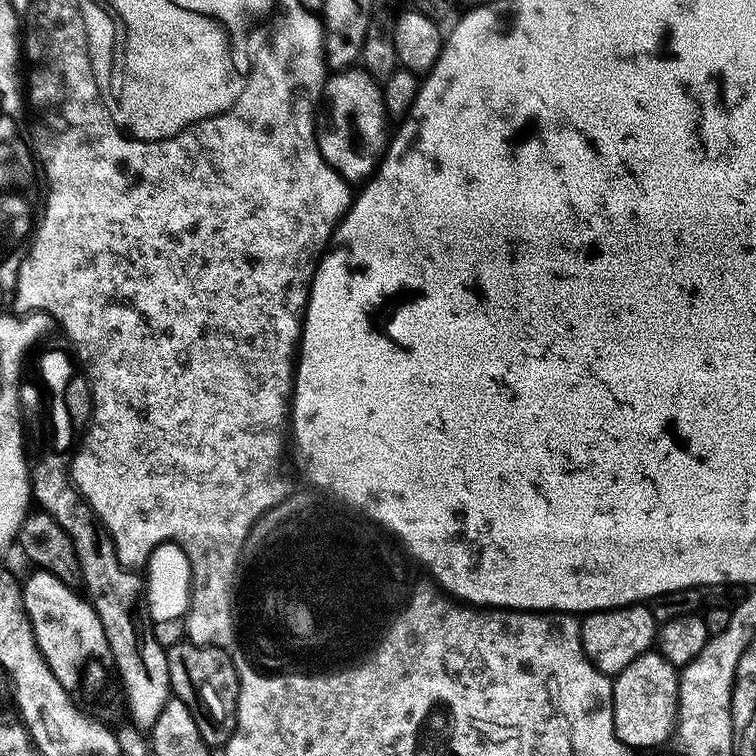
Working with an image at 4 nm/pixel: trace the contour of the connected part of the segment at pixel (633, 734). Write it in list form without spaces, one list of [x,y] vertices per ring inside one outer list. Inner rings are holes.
[[[659,651],[643,652],[626,670],[615,673],[612,680],[612,713],[614,730],[627,748],[656,748],[669,743],[676,726],[676,707],[680,697],[677,665],[671,664]]]

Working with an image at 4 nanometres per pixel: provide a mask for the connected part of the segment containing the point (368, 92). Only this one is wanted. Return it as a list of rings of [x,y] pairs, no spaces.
[[[363,67],[336,70],[324,81],[323,100],[324,105],[318,108],[318,143],[328,165],[349,182],[367,181],[379,168],[390,143],[390,117],[384,111],[381,85]]]

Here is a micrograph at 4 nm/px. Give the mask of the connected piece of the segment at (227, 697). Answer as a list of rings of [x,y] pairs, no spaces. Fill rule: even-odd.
[[[181,642],[166,648],[168,654],[168,673],[170,674],[171,695],[183,702],[194,714],[194,722],[198,722],[198,734],[208,743],[209,749],[223,748],[236,729],[236,707],[240,693],[240,676],[234,670],[234,662],[223,648],[211,648],[191,642]]]

